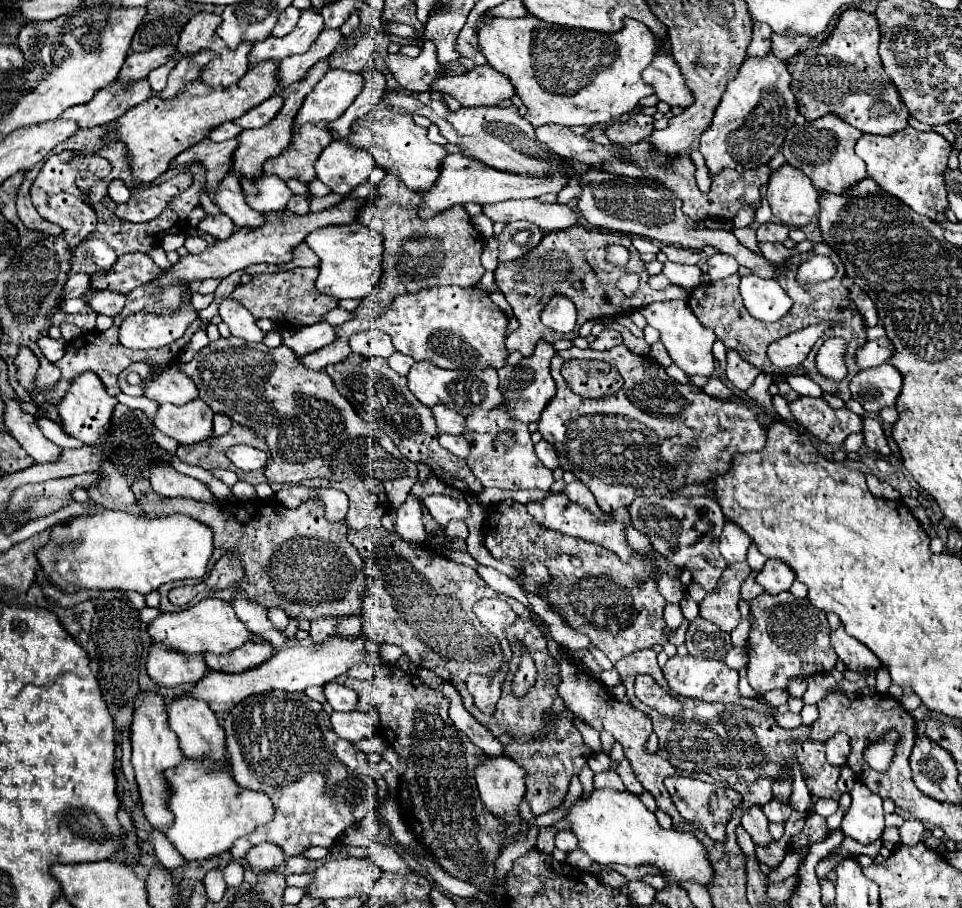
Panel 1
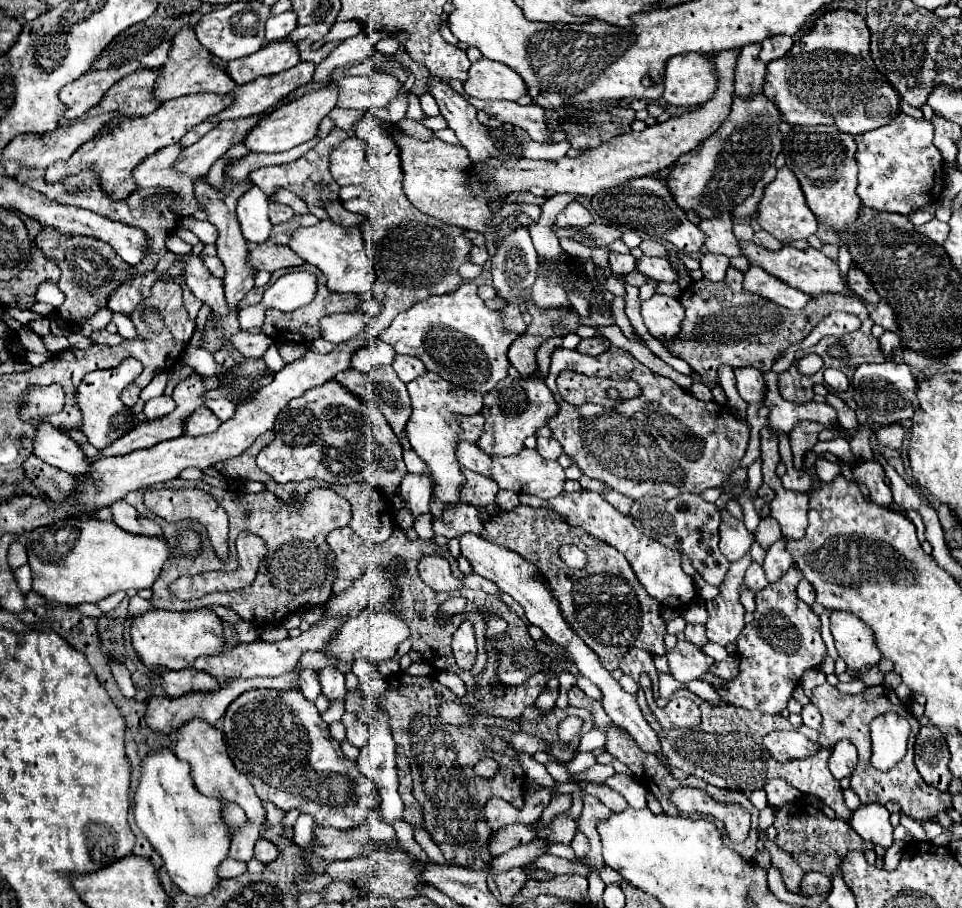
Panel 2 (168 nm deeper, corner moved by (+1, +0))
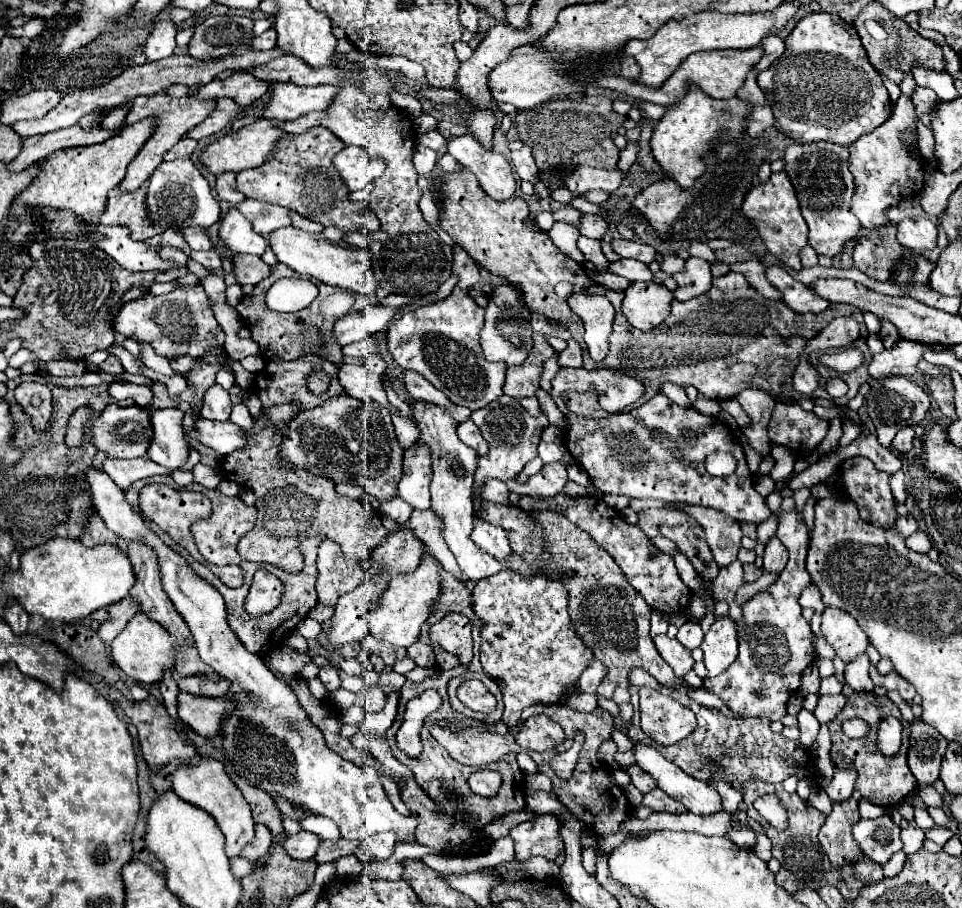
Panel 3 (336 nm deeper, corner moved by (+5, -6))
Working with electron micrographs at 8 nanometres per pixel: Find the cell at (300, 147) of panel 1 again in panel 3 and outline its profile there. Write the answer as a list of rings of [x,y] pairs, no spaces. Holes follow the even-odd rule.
[[[313,127],[303,135],[287,135],[279,143],[279,151],[275,157],[255,169],[247,169],[237,173],[237,187],[245,197],[283,205],[287,209],[297,211],[311,221],[321,223],[323,227],[333,225],[341,231],[375,231],[379,227],[379,219],[367,201],[349,201],[349,189],[345,189],[337,169],[333,167],[333,157],[345,145],[341,139],[325,127]]]

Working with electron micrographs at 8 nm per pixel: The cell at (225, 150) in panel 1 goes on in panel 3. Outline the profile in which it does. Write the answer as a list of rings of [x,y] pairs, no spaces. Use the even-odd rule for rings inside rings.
[[[141,185],[135,191],[121,191],[119,187],[113,187],[109,191],[109,203],[107,211],[101,217],[103,225],[127,225],[131,229],[131,237],[135,241],[151,239],[159,233],[163,233],[167,227],[157,227],[151,219],[149,209],[145,207],[147,199],[147,187]]]

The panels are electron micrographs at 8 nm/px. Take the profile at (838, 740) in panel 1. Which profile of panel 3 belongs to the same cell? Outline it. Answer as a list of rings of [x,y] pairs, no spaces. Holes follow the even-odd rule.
[[[835,767],[835,775],[825,791],[831,801],[845,801],[851,797],[855,781],[857,781],[857,771],[853,767],[845,767],[845,769]]]

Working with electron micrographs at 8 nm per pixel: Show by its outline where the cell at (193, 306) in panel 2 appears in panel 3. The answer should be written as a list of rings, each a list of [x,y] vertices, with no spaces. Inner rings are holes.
[[[201,285],[177,287],[177,291],[171,291],[161,297],[147,293],[141,299],[129,301],[115,315],[113,329],[123,333],[125,337],[149,343],[163,357],[171,355],[199,357],[201,353],[205,353],[205,345],[211,345],[209,333],[213,331],[217,333],[217,337],[221,337],[221,341],[225,339],[221,327],[215,321],[213,311],[209,309],[209,299]]]

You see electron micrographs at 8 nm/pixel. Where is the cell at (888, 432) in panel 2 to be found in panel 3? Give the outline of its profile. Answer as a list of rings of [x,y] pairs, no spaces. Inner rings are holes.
[[[911,427],[899,429],[897,435],[895,435],[895,439],[893,439],[893,443],[891,443],[891,447],[893,447],[897,453],[905,455],[905,453],[911,451],[911,447],[913,447],[913,439],[915,439],[915,433],[913,433]]]

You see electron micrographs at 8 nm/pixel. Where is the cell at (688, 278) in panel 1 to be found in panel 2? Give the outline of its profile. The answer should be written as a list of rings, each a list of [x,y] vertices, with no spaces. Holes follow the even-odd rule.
[[[639,257],[637,271],[655,281],[673,283],[677,279],[677,273],[673,271],[669,259],[663,259],[663,257]]]

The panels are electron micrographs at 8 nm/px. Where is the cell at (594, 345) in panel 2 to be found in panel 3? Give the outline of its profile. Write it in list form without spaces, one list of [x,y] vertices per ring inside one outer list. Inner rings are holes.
[[[569,339],[569,347],[559,353],[559,367],[581,367],[581,347],[575,339]]]

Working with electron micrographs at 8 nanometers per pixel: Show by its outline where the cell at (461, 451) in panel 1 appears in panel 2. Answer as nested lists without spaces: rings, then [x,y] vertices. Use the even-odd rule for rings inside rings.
[[[461,441],[461,445],[457,447],[457,455],[459,455],[459,463],[463,467],[467,467],[469,471],[491,477],[491,459],[489,459],[489,455],[479,451],[479,447],[475,443]]]

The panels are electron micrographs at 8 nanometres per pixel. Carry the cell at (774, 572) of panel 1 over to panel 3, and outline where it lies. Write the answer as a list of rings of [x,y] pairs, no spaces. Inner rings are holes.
[[[773,537],[767,545],[765,545],[765,555],[763,555],[763,569],[767,573],[779,575],[785,567],[787,561],[787,549],[785,545],[781,545],[781,541],[777,541],[777,537]]]

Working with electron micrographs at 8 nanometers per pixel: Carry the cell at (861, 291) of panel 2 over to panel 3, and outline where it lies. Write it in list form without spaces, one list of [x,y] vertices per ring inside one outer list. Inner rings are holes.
[[[887,223],[885,227],[879,227],[875,233],[859,239],[859,243],[853,249],[855,267],[877,281],[887,281],[891,267],[905,251],[905,247],[899,245],[899,241],[895,239],[895,233],[897,227]]]

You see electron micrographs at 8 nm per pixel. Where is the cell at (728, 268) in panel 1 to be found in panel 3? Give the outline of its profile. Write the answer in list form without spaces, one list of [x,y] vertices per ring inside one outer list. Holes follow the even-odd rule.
[[[689,257],[685,261],[685,271],[673,275],[673,279],[679,283],[679,289],[685,291],[685,295],[675,295],[677,299],[689,299],[689,297],[707,293],[713,281],[711,263],[699,257]]]

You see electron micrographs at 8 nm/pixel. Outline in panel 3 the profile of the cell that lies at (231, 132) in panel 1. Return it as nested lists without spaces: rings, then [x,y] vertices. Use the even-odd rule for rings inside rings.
[[[181,139],[179,141],[179,145],[177,147],[173,147],[165,157],[163,157],[163,161],[175,161],[177,157],[183,157],[183,155],[191,155],[193,151],[195,151],[195,147],[197,147],[197,141],[195,139]]]

